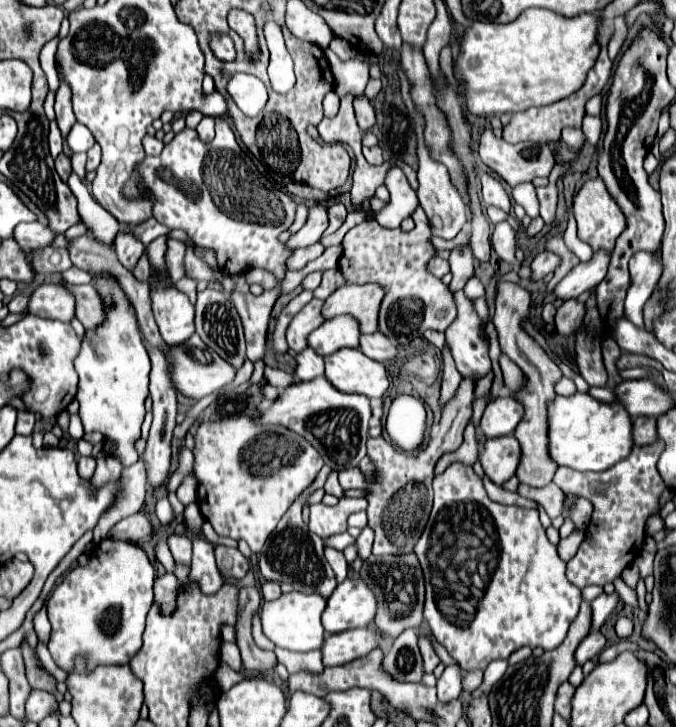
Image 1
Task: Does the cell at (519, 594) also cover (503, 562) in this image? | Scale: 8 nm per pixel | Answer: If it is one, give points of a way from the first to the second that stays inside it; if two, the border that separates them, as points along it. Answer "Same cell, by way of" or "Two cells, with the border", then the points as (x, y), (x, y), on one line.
Same cell, by way of (518, 599), (509, 589)

